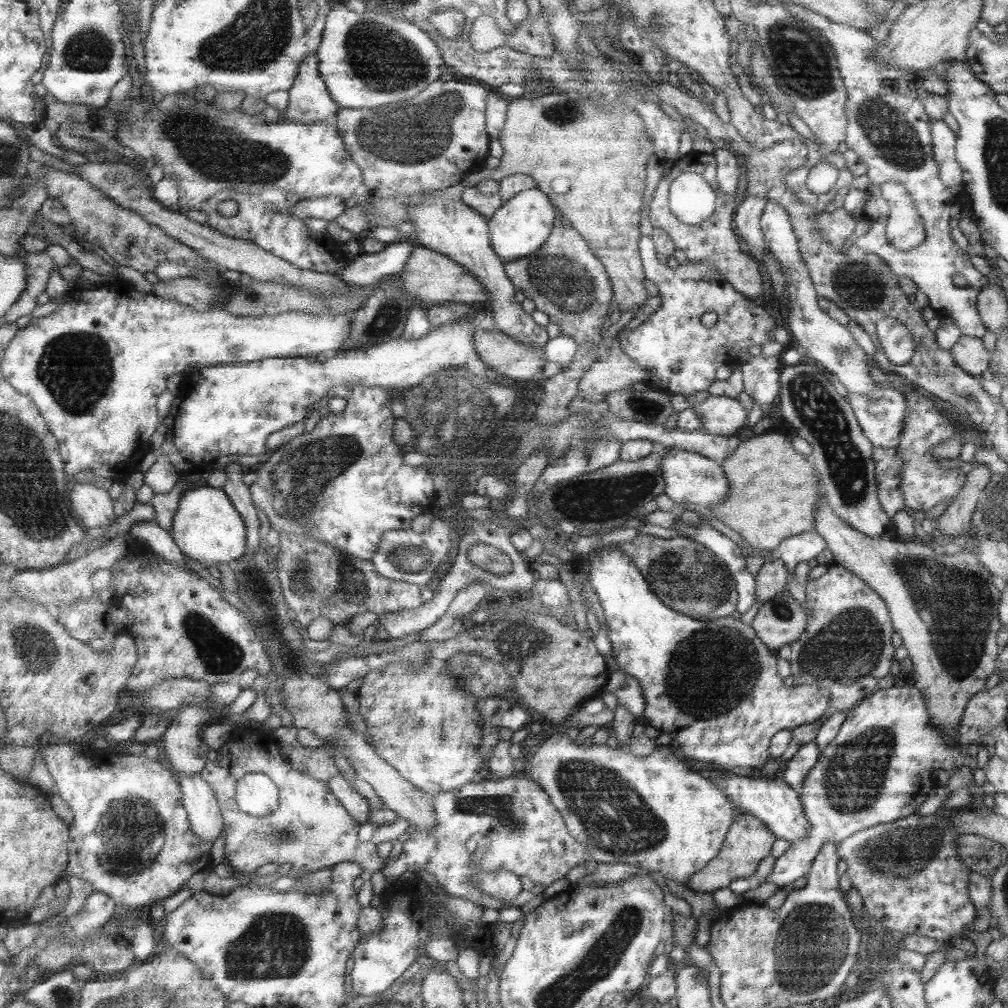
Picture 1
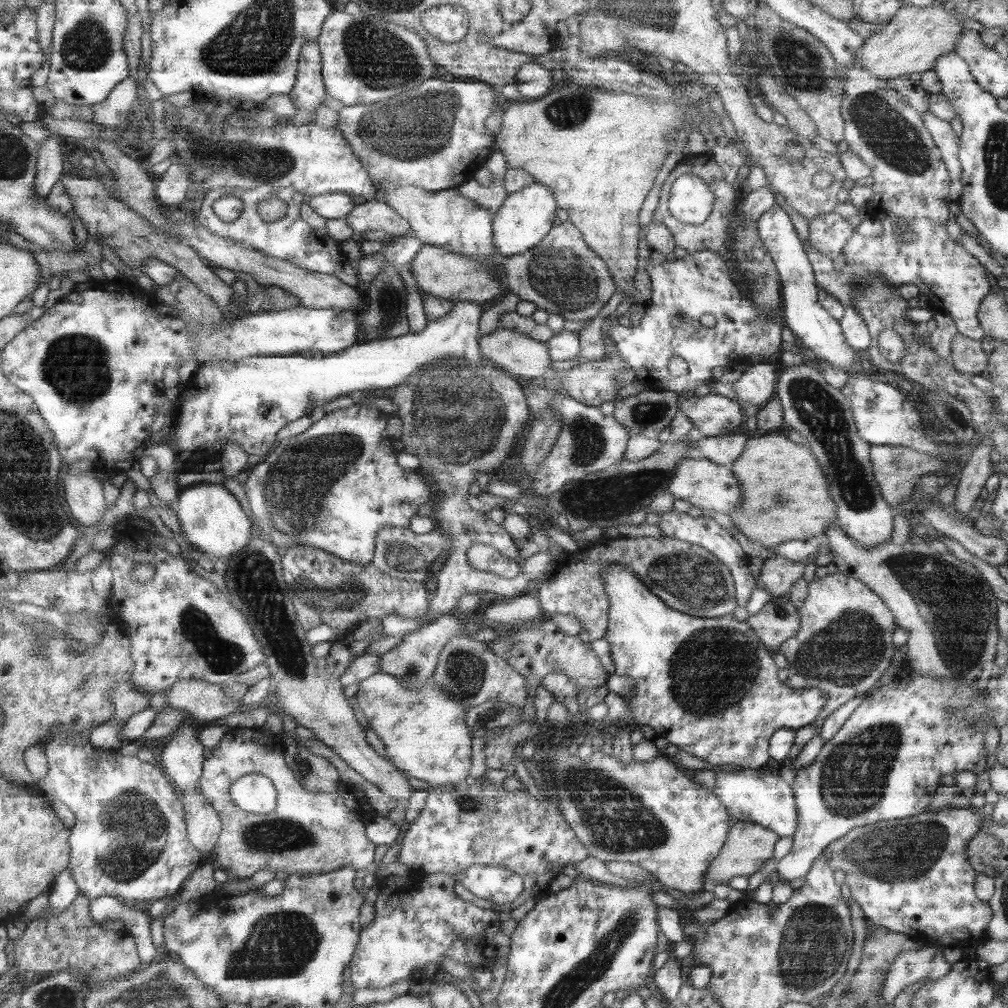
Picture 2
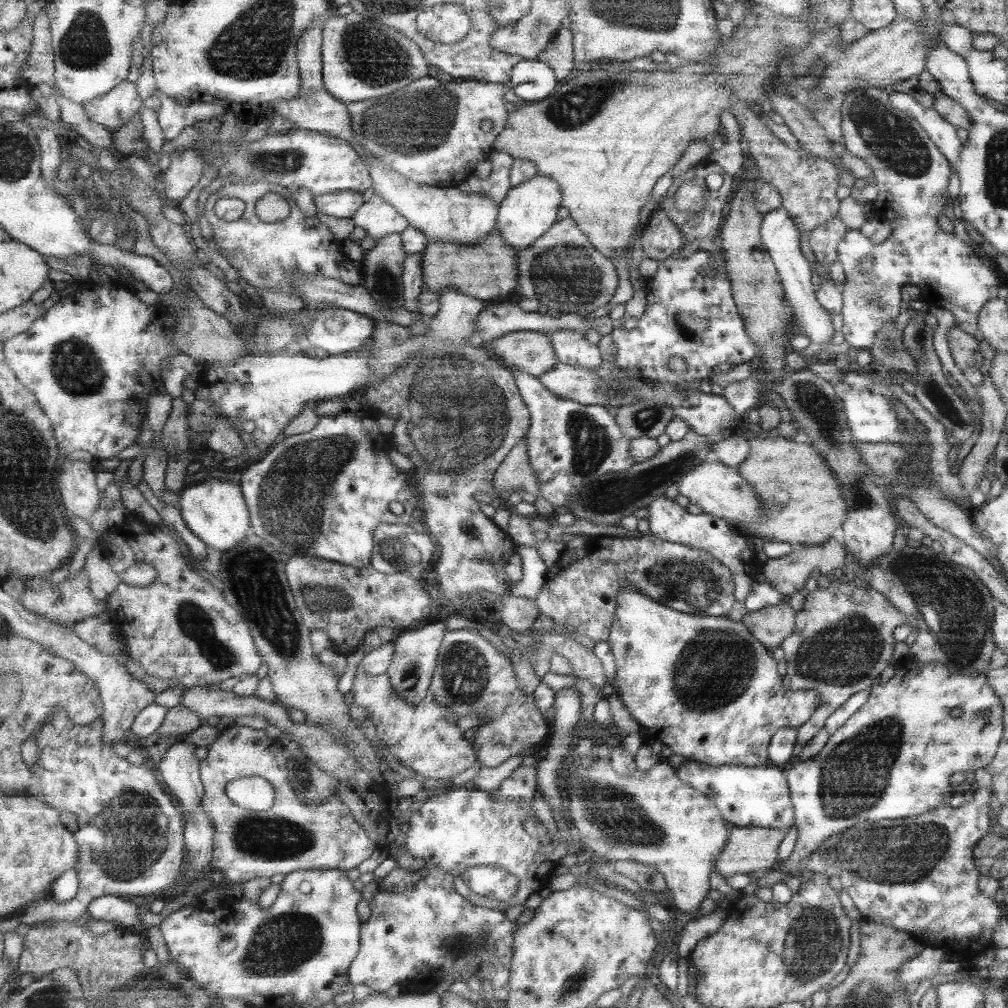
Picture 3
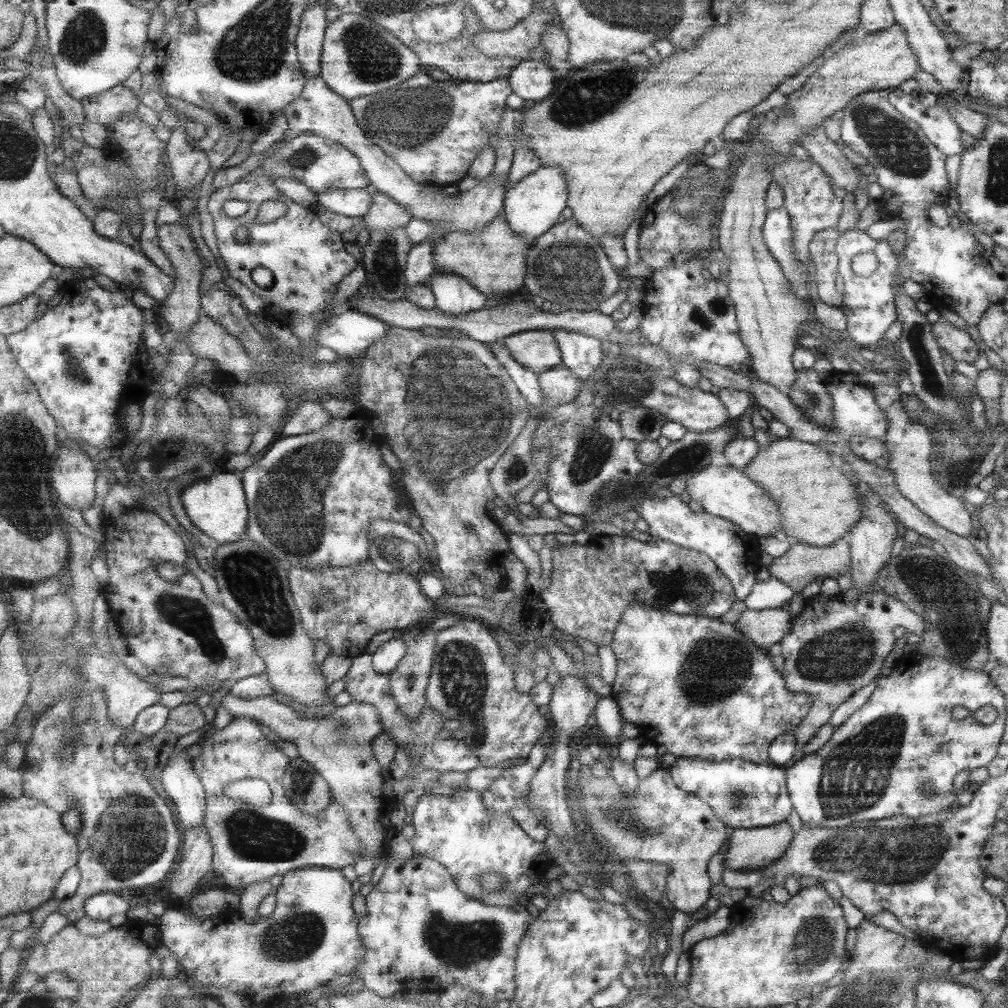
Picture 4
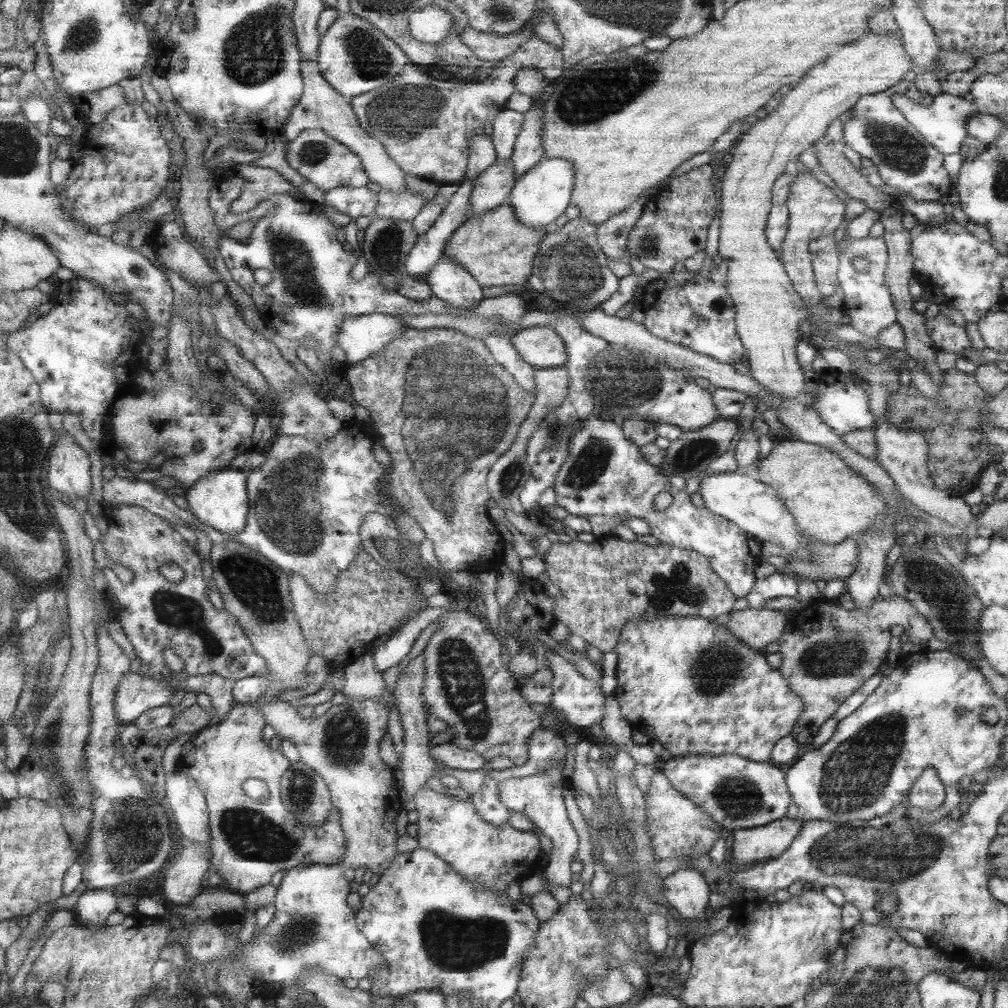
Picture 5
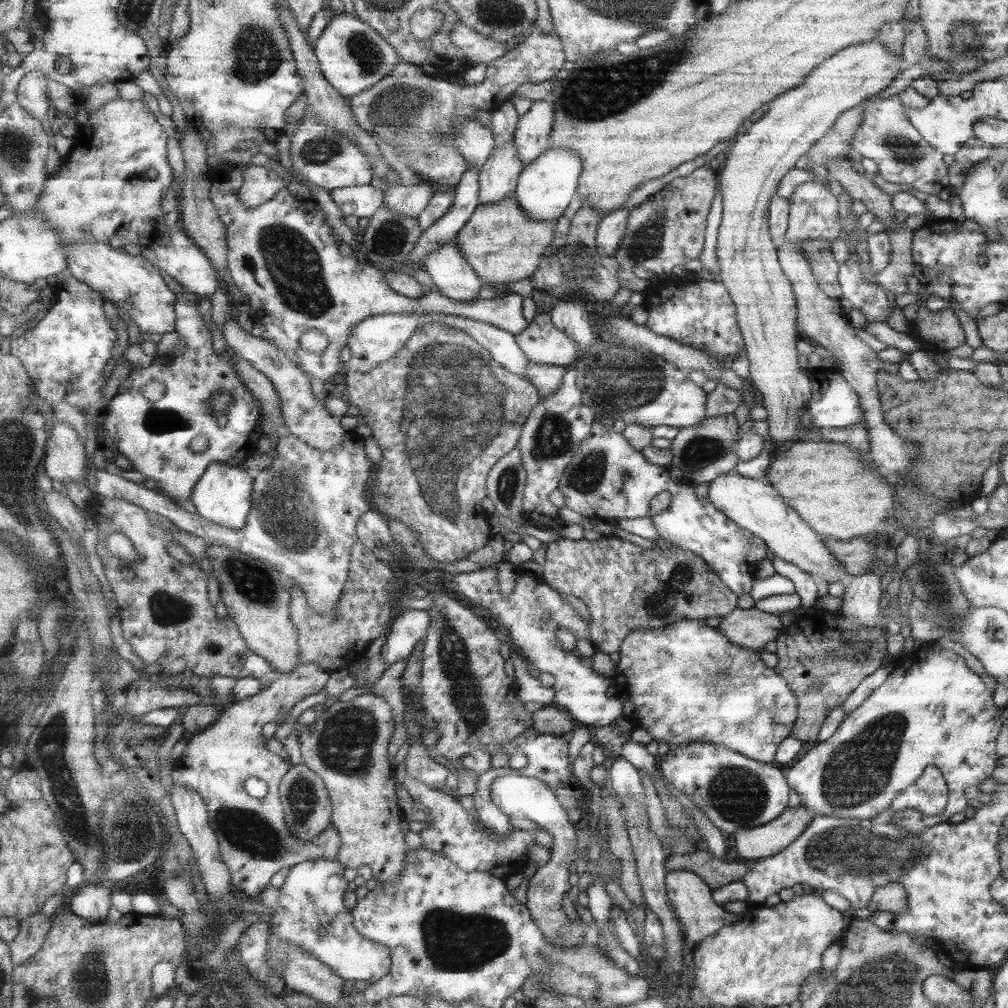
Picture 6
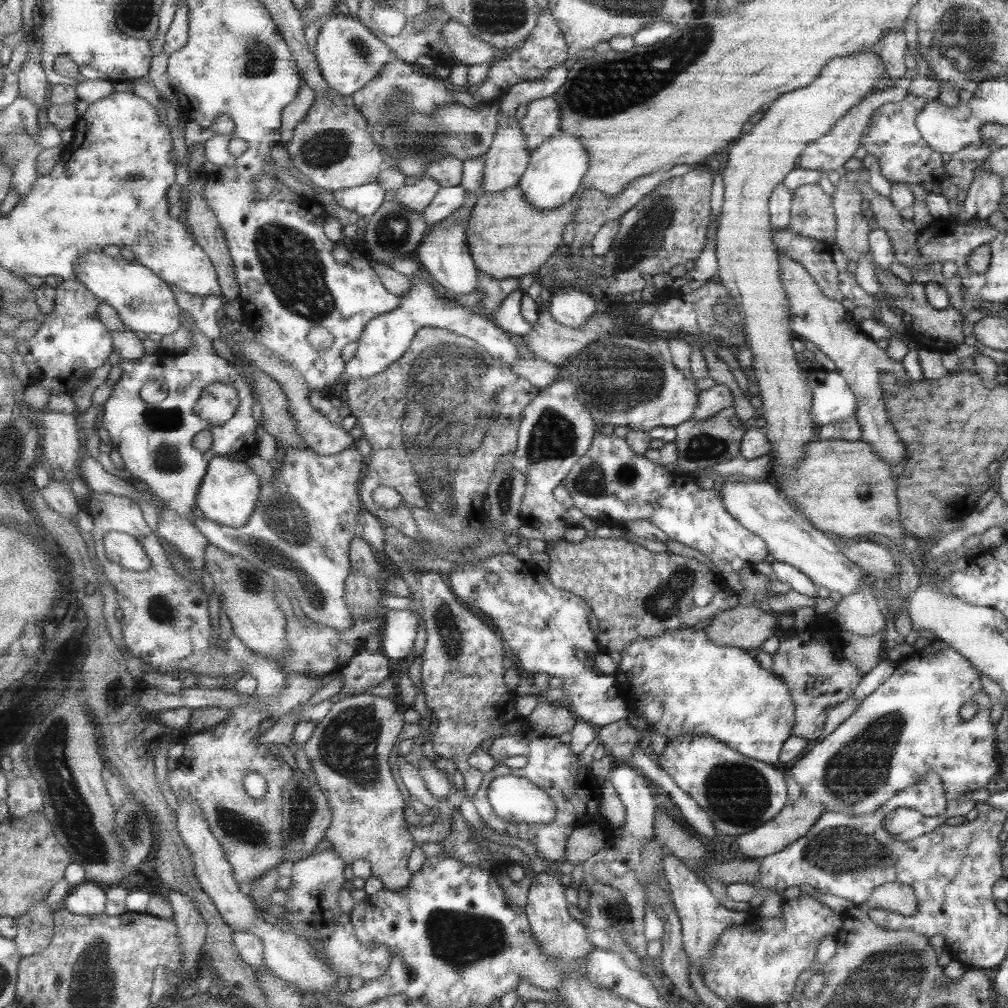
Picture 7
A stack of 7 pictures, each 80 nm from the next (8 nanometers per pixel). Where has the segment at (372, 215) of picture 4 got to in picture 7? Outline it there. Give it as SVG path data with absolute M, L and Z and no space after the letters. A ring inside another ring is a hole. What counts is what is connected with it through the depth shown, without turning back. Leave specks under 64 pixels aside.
M424 175L415 185L405 184L394 195L404 207L415 212L424 212L442 188L437 181L435 177Z

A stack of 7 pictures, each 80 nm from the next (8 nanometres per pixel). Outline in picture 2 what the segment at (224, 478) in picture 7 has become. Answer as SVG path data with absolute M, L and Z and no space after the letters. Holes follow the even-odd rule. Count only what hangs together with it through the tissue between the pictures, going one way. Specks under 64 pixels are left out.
M223 482L195 485L180 493L176 504L176 513L180 525L180 535L197 550L209 558L222 561L230 559L251 542L256 534L249 513L241 504L238 496L227 488Z

